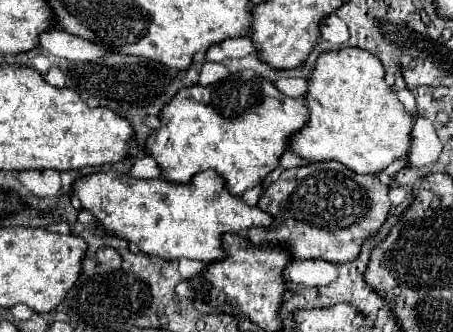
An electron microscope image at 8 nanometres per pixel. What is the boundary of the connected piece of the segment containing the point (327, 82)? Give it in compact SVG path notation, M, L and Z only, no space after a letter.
M360 47L322 51L306 89L308 123L288 139L288 149L314 161L338 161L356 173L376 175L394 159L408 155L414 115L410 115L384 81L380 59Z

